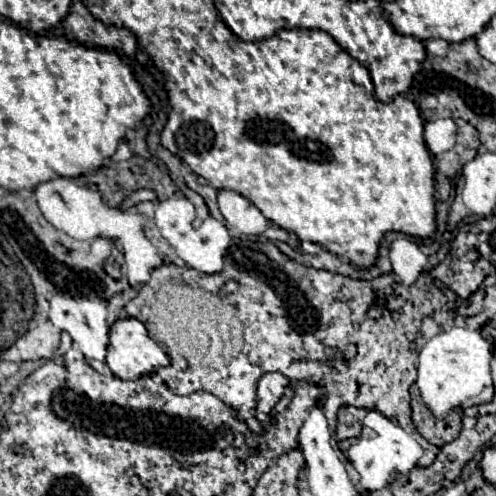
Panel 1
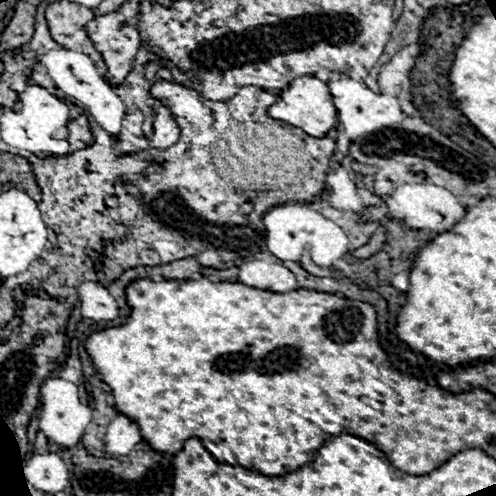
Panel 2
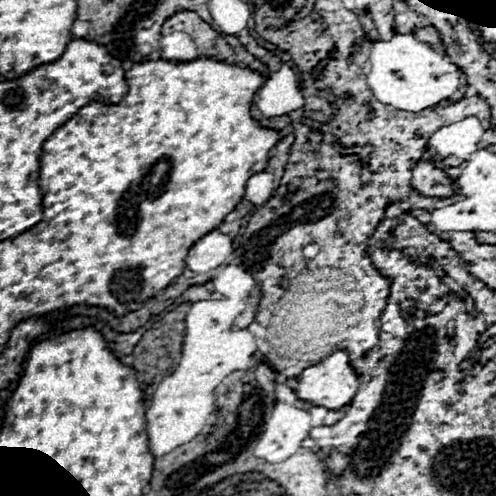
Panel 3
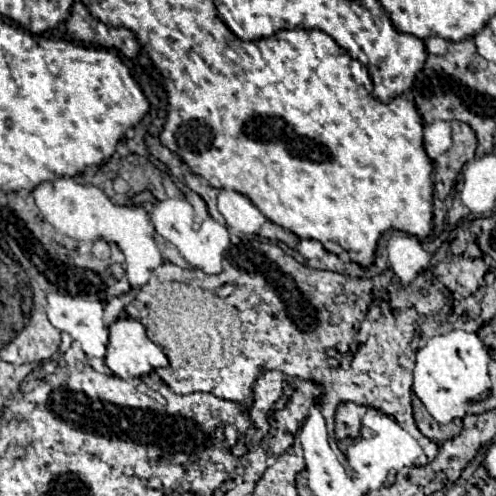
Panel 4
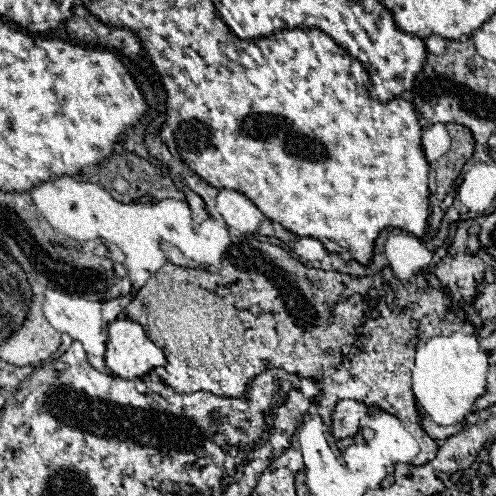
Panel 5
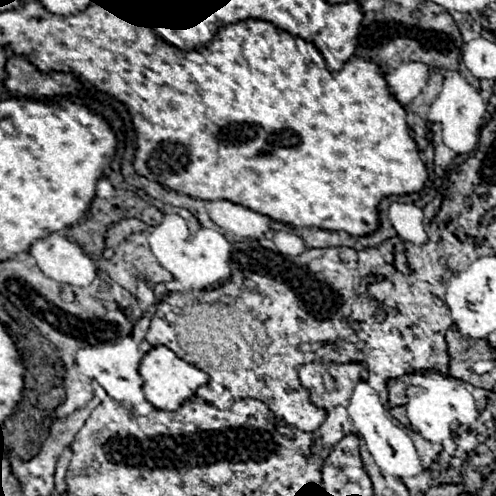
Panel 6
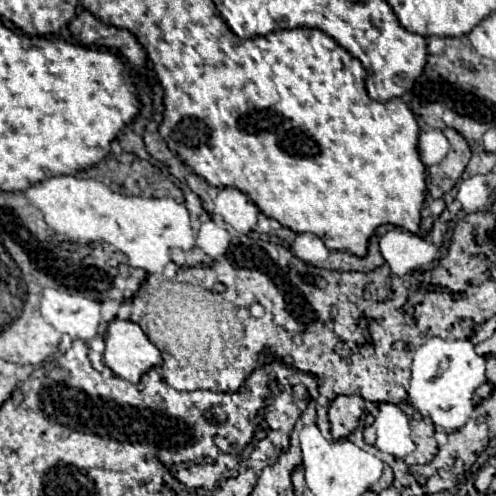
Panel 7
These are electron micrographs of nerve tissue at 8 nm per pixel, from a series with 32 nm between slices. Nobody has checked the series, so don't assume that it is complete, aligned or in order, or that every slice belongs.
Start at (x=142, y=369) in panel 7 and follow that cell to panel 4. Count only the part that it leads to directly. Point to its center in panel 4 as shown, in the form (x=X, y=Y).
(x=130, y=355)

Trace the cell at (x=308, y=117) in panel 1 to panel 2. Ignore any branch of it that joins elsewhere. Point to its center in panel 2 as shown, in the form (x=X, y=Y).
(x=262, y=380)

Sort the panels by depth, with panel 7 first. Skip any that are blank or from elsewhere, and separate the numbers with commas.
7, 3, 5, 4, 1, 2, 6

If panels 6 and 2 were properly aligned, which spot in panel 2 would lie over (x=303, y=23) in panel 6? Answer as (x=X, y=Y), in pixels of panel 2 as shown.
(x=231, y=479)

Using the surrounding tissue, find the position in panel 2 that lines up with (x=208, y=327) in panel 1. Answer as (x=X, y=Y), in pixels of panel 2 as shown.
(x=250, y=160)

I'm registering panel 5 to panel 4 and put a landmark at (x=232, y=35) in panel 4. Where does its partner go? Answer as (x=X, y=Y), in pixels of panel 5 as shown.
(x=232, y=35)

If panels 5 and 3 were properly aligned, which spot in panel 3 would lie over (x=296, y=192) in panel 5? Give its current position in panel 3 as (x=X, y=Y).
(x=201, y=191)

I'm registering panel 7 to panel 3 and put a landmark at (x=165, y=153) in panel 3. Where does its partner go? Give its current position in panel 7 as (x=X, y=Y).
(x=327, y=150)

